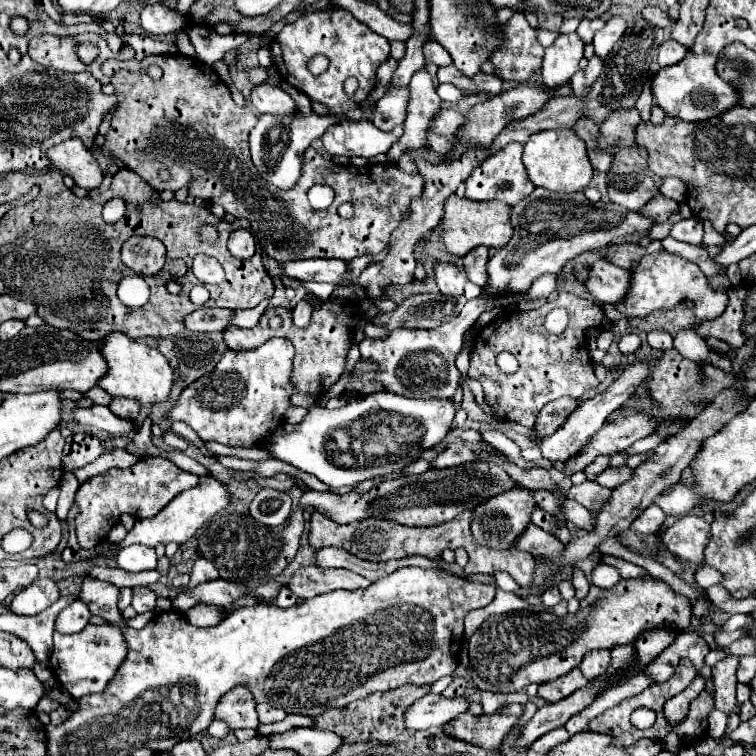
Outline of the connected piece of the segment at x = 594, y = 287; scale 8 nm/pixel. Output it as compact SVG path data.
M600 259L592 265L586 287L598 303L612 309L612 315L614 315L612 319L620 319L620 313L614 309L614 305L626 299L630 281L632 281L632 271Z

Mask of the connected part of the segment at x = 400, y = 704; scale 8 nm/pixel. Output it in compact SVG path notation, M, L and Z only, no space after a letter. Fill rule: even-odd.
M404 685L400 689L392 689L388 693L374 693L368 699L354 701L348 709L328 709L320 717L316 717L316 729L328 729L340 733L346 743L366 743L366 741L398 741L404 735L404 709L412 705L412 701L430 693L430 687Z

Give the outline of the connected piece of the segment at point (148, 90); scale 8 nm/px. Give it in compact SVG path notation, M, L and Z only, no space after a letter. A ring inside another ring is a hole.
M128 45L120 53L110 53L108 47L102 47L100 55L84 67L102 83L112 83L122 95L122 105L114 111L112 127L106 133L104 153L116 155L116 159L124 161L128 169L158 191L186 187L192 197L218 203L236 219L248 219L256 237L272 241L272 249L266 249L266 253L278 263L316 257L354 259L360 255L378 255L388 247L392 231L408 217L410 201L418 199L424 191L424 177L418 171L406 173L396 163L370 163L370 167L336 165L308 147L300 185L290 193L280 193L280 189L272 189L252 169L248 135L258 123L258 115L232 101L230 89L210 65L186 55L148 55L142 61L140 73L126 69L116 71L112 77L102 73L100 67L106 59L124 61L132 59L132 55L134 49ZM150 65L158 65L164 71L160 81L148 75ZM160 169L168 169L172 179L166 183L160 181ZM316 183L330 185L336 193L334 203L326 211L316 211L308 203L306 191ZM344 201L352 201L356 207L352 219L336 215L336 207Z

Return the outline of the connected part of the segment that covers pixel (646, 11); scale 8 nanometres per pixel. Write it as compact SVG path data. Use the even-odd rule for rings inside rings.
M644 7L642 9L642 17L648 21L648 23L652 23L652 25L656 25L656 27L668 27L670 25L670 17L660 9L660 7Z

